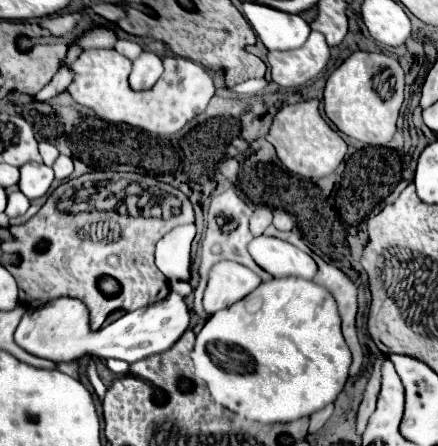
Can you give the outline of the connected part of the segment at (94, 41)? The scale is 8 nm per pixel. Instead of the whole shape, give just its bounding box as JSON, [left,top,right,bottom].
[76,28,118,50]

